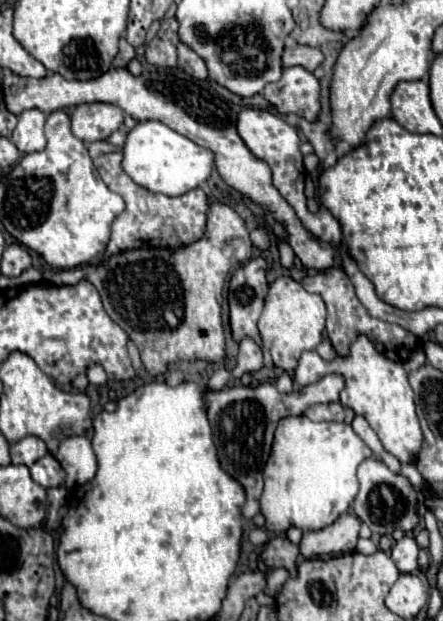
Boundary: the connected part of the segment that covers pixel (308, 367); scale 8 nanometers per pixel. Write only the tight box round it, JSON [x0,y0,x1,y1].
[293,335,423,463]

